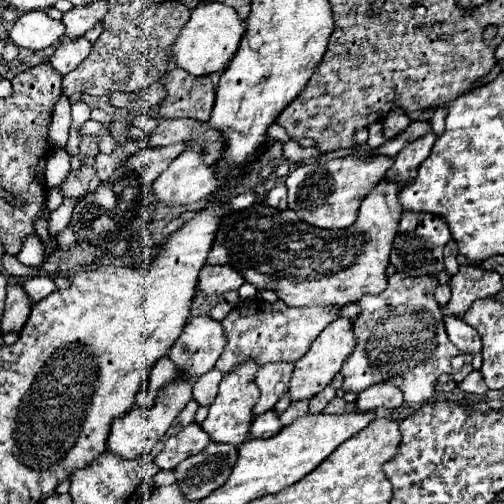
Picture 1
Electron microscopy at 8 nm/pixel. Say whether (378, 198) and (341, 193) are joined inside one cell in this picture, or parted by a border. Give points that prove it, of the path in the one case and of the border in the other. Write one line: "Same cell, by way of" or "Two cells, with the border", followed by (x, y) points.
Two cells, with the border (287, 209), (297, 212), (300, 220), (304, 220), (304, 222), (318, 228), (328, 230), (350, 228), (357, 220), (364, 198), (385, 179)

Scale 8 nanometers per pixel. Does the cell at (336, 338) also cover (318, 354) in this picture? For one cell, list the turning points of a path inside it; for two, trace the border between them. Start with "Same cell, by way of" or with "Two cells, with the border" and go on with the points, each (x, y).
Same cell, by way of (330, 348)

